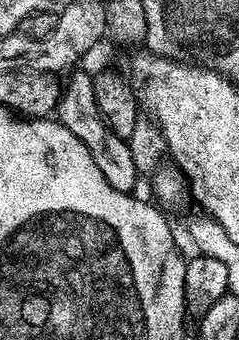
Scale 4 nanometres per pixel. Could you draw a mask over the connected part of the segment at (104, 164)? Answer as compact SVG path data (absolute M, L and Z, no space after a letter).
M75 72L67 77L68 81L63 81L60 97L56 101L55 119L59 120L62 126L66 126L66 130L70 130L70 134L74 134L74 138L78 138L82 146L86 146L86 150L90 150L90 158L94 158L98 170L102 170L102 178L106 178L106 182L110 182L114 190L131 193L138 173L134 166L134 158L130 155L128 141L111 132L98 114L98 102L94 102L92 76L89 73Z

